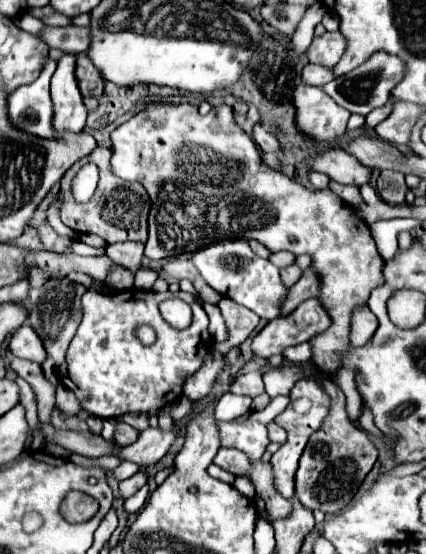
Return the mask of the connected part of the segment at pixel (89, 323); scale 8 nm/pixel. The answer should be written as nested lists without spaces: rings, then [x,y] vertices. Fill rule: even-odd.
[[[128,289],[114,295],[86,291],[82,295],[82,311],[84,311],[82,323],[78,327],[76,337],[70,343],[70,349],[66,355],[66,373],[60,373],[60,381],[66,389],[70,389],[78,397],[78,401],[90,415],[96,415],[102,419],[118,418],[124,413],[154,413],[160,407],[174,403],[182,395],[184,381],[204,365],[204,357],[208,355],[212,345],[212,337],[206,331],[208,315],[192,295],[182,291],[154,293],[154,291]],[[170,297],[180,297],[192,307],[194,319],[186,329],[174,329],[160,317],[158,303]],[[140,325],[150,325],[156,331],[156,341],[152,345],[142,345],[142,341],[136,339],[134,331]]]

